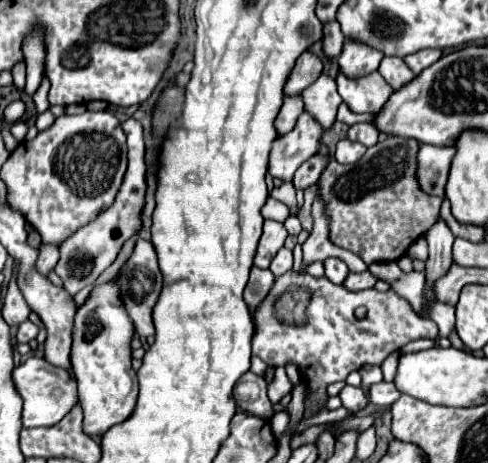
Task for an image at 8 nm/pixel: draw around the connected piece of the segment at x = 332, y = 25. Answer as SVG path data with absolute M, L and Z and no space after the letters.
M327 21L323 33L325 33L323 35L323 51L325 51L325 55L337 57L341 53L341 49L343 49L343 41L345 41L345 35L341 33L339 23L337 21Z

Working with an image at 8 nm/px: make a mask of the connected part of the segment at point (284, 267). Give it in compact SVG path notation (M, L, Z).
M281 247L281 249L277 251L277 255L273 257L269 269L273 271L275 277L279 277L279 275L287 273L287 271L291 269L291 265L293 265L293 253L291 253L287 247Z

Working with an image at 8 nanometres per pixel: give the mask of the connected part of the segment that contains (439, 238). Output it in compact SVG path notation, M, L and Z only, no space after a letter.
M443 219L437 225L433 225L427 231L425 237L427 237L427 245L429 245L429 257L425 261L425 277L427 277L425 297L429 301L433 301L433 283L435 283L435 279L445 275L445 271L453 263L451 245L453 245L455 237L453 237L453 233L449 231L449 227L445 225Z

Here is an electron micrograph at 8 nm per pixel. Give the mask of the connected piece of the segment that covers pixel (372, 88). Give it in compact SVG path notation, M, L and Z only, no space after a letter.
M337 71L335 81L339 95L353 113L377 113L393 93L393 89L385 85L383 77L377 71L355 79L349 79Z

